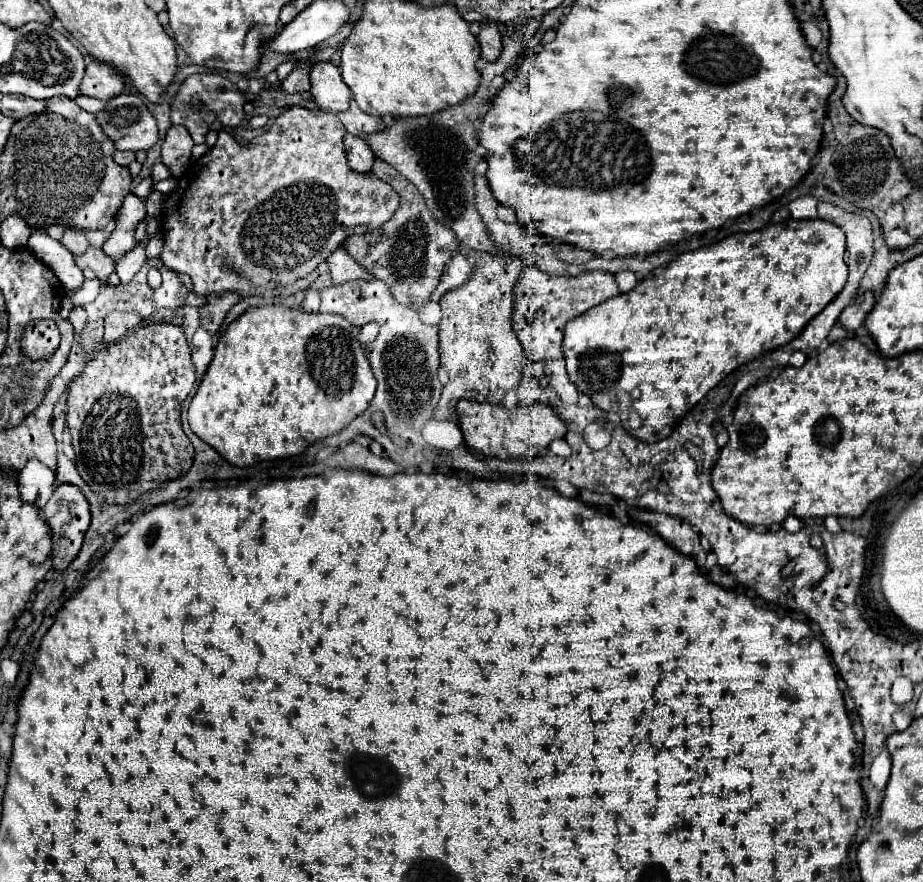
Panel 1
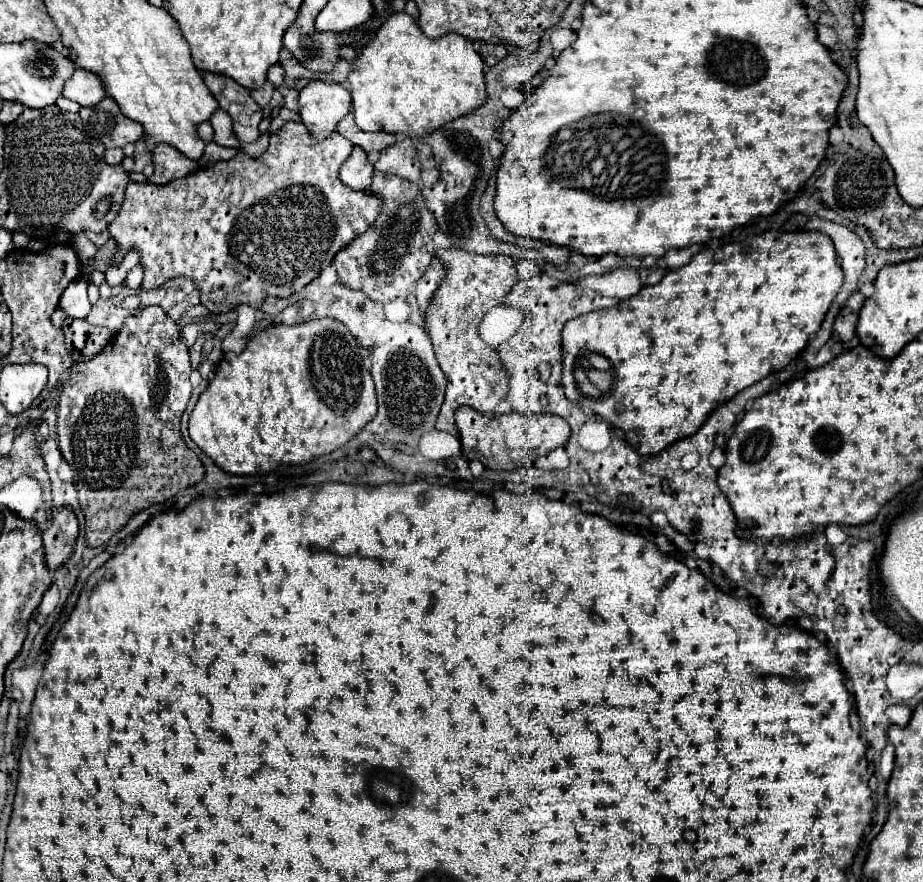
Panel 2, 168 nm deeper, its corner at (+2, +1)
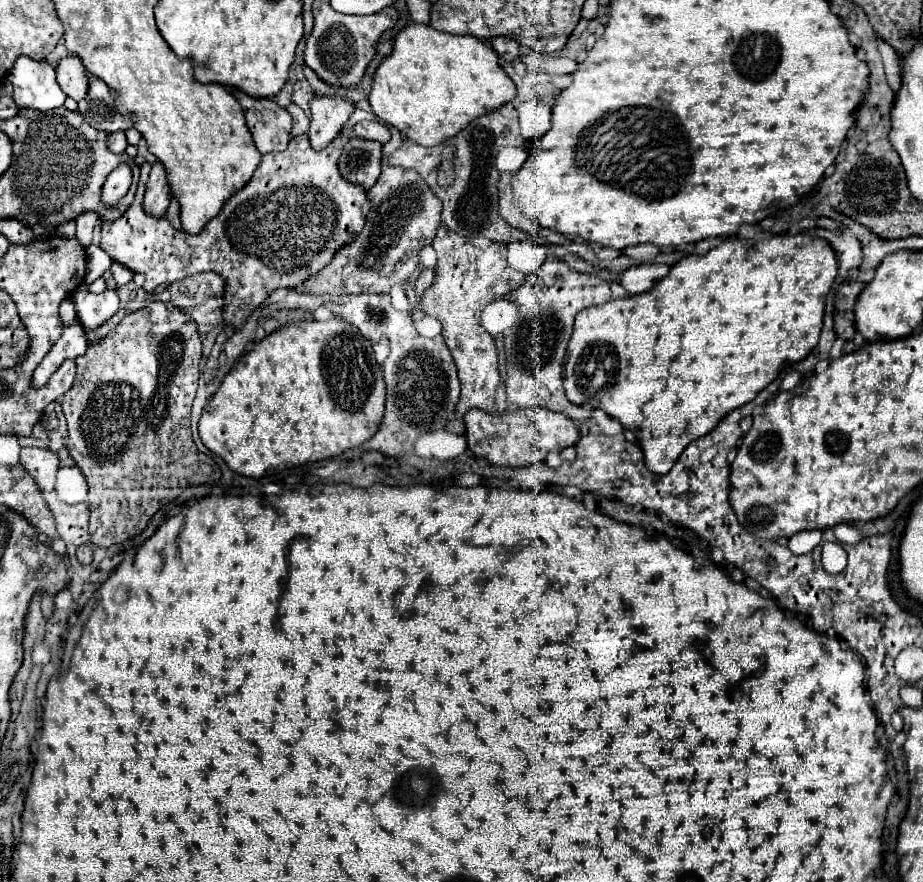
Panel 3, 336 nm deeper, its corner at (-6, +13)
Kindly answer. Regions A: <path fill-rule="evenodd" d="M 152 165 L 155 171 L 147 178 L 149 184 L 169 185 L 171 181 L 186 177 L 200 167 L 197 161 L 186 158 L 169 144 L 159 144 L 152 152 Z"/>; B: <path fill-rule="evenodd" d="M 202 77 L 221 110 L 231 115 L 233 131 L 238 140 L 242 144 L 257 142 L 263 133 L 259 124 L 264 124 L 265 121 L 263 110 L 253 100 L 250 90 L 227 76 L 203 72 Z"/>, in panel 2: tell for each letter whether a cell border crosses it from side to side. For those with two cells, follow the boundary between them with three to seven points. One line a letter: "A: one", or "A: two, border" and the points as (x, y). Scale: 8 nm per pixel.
A: one
B: one

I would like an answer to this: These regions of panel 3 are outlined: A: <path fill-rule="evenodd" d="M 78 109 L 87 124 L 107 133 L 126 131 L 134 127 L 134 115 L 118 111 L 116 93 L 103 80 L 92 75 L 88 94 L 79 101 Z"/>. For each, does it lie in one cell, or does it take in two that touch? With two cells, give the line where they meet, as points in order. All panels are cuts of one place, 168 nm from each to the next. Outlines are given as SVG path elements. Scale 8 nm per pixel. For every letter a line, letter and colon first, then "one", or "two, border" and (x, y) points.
A: one

